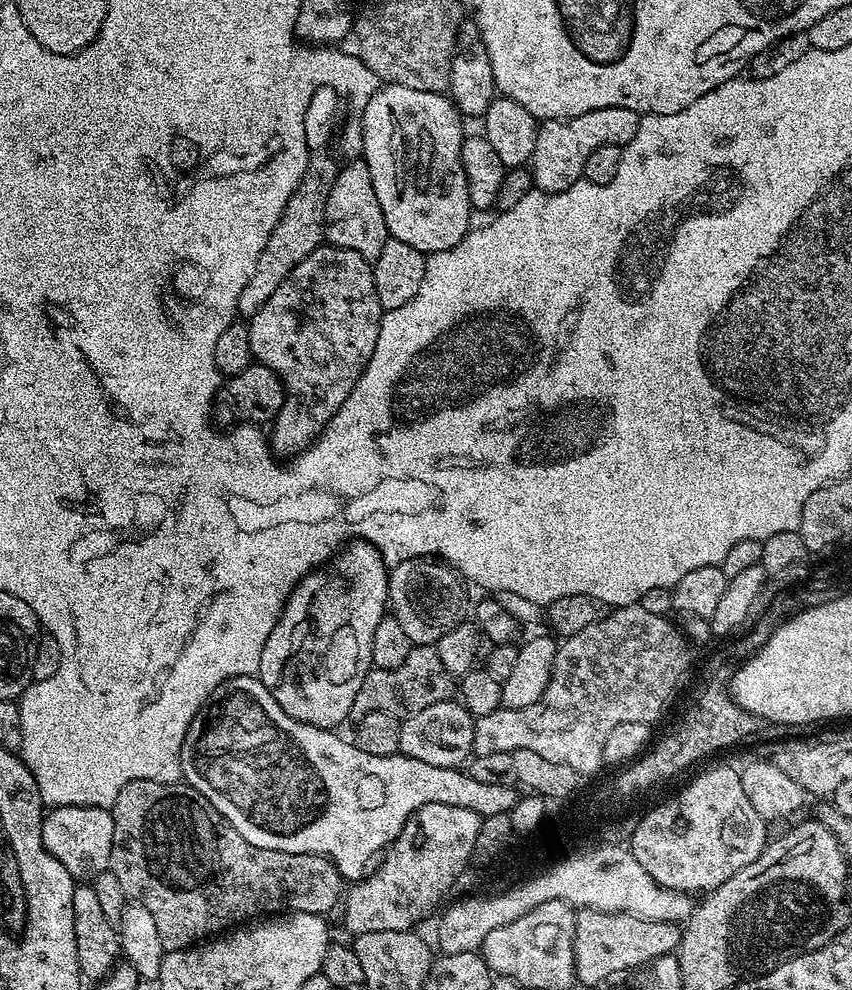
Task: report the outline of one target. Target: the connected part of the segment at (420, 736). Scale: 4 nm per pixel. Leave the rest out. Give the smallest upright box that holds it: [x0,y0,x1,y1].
[399,700,475,767]

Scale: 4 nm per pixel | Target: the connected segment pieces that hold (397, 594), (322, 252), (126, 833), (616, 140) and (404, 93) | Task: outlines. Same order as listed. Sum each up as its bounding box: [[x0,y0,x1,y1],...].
[[388,556,468,646],[247,242,382,458],[108,780,346,952],[530,108,641,192],[360,83,474,254]]

